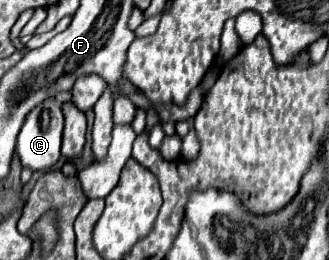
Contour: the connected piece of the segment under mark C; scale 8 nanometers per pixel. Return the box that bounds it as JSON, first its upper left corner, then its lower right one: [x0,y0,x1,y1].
[18,98,64,172]

